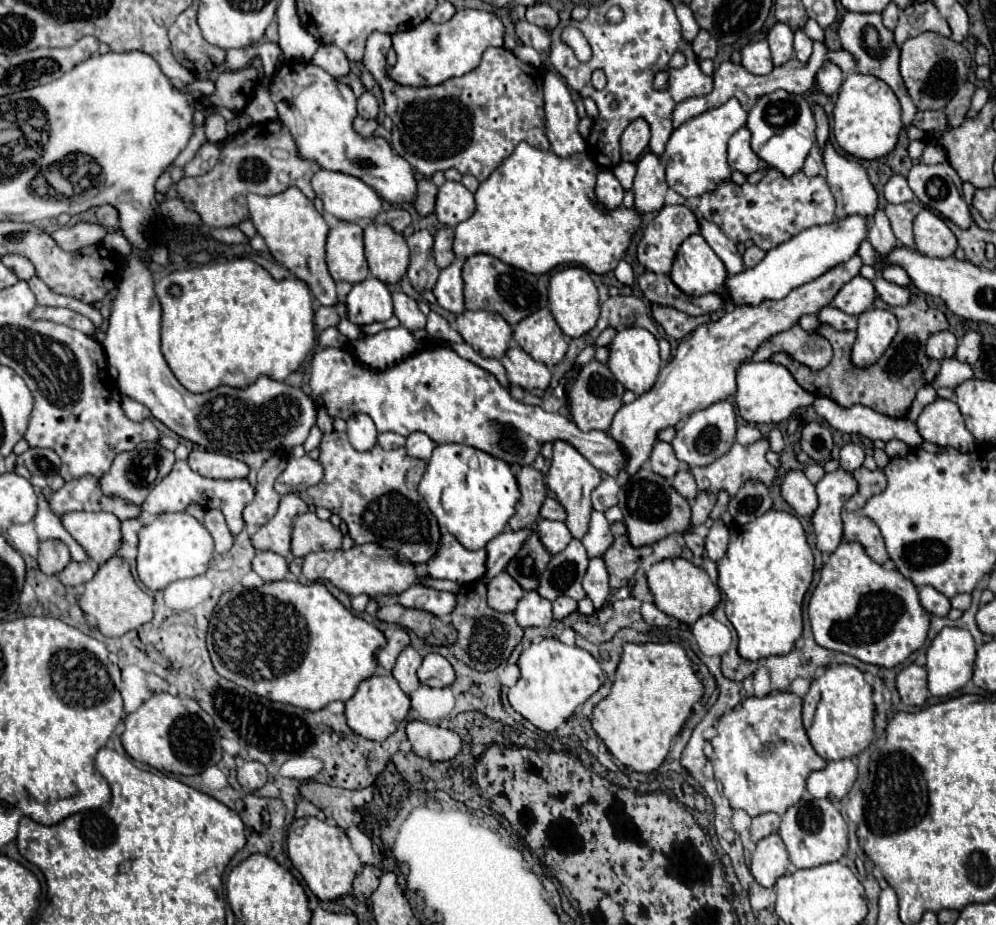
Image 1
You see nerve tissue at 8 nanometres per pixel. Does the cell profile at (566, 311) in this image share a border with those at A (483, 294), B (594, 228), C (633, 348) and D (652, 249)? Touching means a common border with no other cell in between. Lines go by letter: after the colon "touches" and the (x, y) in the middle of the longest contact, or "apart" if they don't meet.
A: touches (548, 290)
B: touches (573, 265)
C: apart
D: apart

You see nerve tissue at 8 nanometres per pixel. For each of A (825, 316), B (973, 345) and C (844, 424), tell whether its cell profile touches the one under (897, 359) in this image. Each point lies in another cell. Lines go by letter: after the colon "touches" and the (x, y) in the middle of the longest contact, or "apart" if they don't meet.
A: touches (836, 328)
B: apart
C: touches (860, 404)

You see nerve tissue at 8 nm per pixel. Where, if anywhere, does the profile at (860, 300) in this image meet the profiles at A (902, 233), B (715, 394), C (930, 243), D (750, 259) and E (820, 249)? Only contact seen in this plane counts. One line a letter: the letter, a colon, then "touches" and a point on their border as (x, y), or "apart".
A: apart
B: touches (842, 286)
C: apart
D: apart
E: apart

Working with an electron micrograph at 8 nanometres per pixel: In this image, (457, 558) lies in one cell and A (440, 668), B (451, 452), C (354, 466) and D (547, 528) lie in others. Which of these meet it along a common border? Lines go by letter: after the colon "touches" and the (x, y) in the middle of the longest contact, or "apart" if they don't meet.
A: apart
B: touches (460, 542)
C: touches (437, 547)
D: apart

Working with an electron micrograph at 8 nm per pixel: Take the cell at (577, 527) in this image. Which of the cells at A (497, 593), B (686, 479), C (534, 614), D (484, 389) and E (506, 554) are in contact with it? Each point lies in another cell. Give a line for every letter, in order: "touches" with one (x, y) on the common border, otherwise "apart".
A: apart
B: apart
C: apart
D: touches (580, 453)
E: apart

